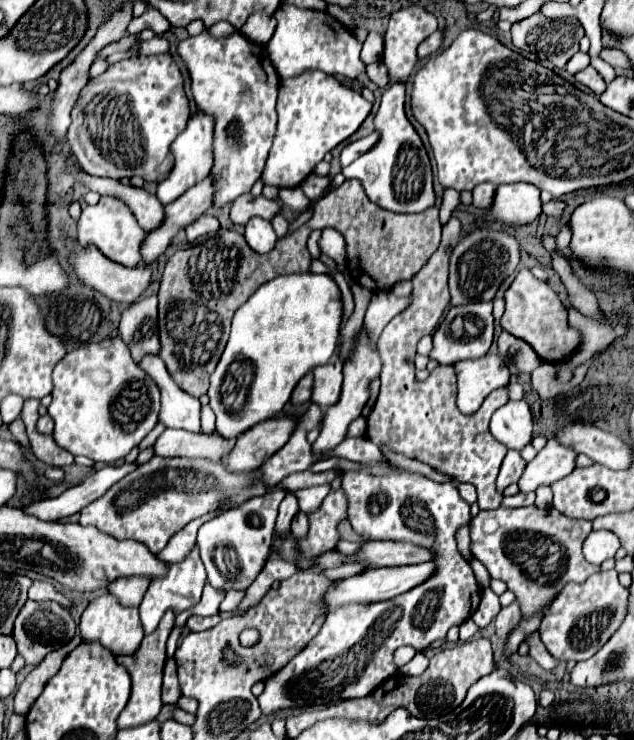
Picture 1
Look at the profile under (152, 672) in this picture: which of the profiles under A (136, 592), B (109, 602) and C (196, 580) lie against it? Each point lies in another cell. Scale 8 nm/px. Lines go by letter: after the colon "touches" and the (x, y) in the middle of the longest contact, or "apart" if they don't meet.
A: apart
B: touches (134, 650)
C: touches (160, 621)

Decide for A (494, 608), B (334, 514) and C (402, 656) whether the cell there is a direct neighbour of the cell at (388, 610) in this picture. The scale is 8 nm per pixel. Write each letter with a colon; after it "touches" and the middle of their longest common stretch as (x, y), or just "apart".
A: touches (479, 603)
B: touches (345, 501)
C: touches (399, 647)

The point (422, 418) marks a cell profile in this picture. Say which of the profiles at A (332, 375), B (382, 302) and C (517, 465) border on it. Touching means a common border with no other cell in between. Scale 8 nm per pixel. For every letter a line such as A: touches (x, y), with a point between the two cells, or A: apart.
A: apart
B: touches (390, 320)
C: touches (498, 474)

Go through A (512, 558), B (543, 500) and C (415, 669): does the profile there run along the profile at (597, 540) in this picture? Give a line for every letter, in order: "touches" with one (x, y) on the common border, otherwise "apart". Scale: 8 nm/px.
A: touches (583, 553)
B: apart
C: apart

